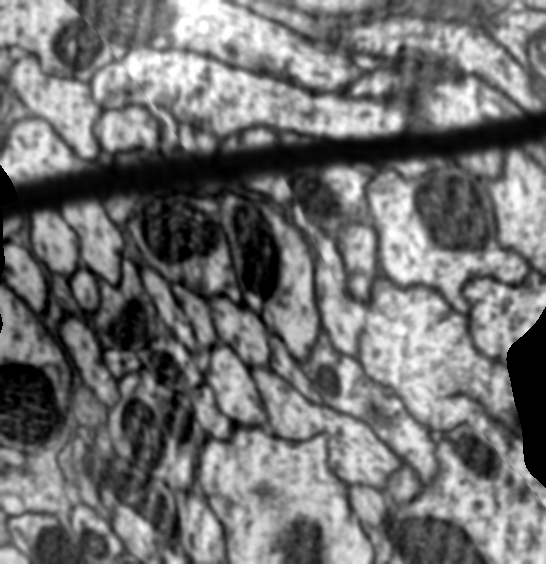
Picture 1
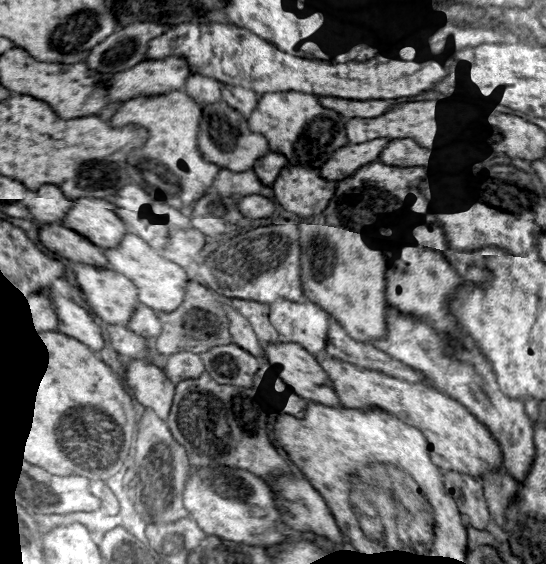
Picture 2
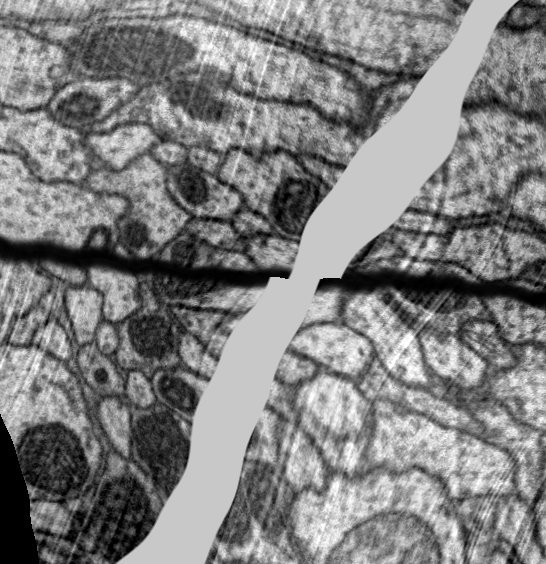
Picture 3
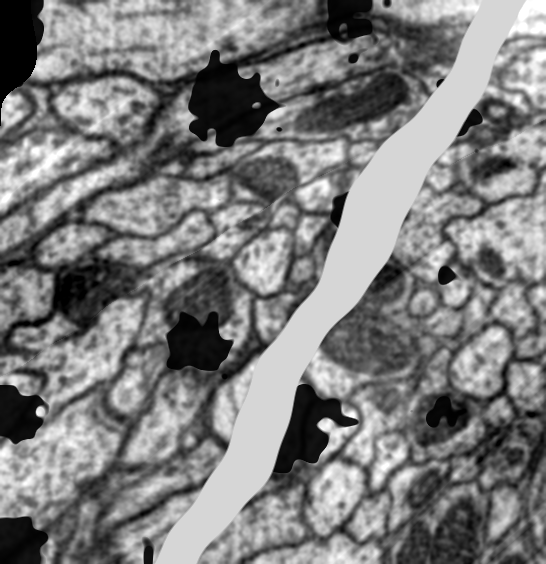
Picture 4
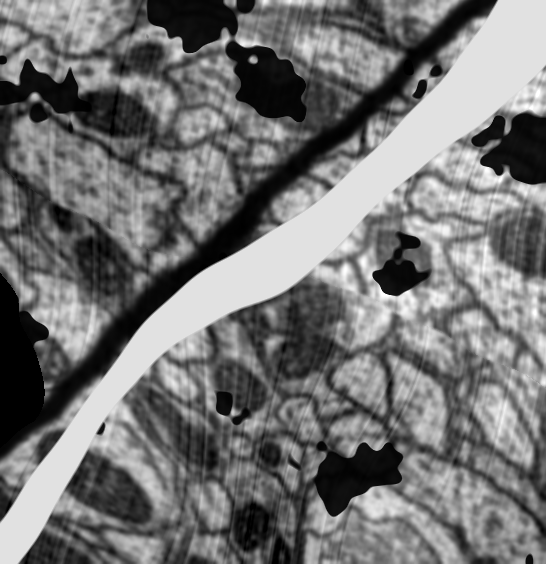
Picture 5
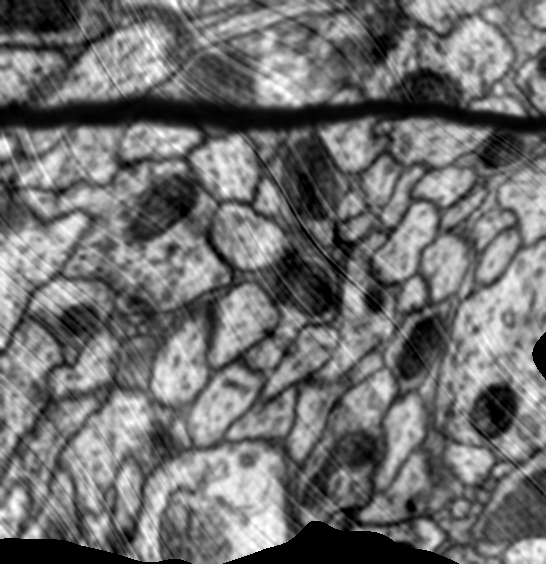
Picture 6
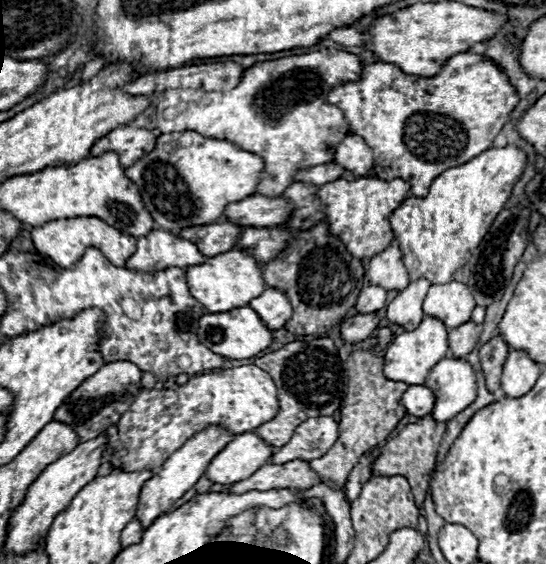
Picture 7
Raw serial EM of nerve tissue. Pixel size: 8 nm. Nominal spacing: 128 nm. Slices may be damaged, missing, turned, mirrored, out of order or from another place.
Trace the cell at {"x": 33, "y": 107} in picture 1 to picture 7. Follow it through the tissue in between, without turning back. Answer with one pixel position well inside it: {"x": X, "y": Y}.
{"x": 417, "y": 127}

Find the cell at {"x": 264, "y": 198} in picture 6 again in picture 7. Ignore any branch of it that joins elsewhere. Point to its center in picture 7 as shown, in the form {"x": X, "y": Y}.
{"x": 273, "y": 307}

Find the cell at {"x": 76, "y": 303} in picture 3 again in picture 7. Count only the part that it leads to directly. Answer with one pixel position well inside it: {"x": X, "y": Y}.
{"x": 453, "y": 383}

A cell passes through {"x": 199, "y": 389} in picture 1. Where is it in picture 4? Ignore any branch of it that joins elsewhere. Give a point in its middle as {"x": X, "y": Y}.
{"x": 369, "y": 519}

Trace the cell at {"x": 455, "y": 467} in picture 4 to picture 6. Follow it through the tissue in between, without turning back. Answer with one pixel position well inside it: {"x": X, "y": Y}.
{"x": 372, "y": 363}

